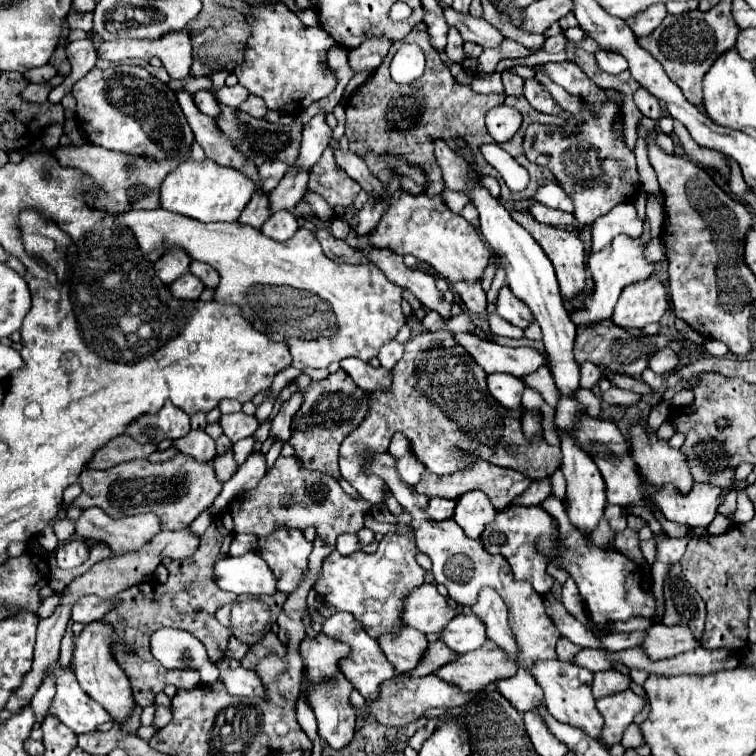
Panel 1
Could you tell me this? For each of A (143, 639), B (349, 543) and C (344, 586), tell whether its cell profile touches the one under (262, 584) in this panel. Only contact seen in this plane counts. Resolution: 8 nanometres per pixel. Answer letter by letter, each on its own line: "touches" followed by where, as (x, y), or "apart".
A: touches (215, 583)
B: apart
C: apart

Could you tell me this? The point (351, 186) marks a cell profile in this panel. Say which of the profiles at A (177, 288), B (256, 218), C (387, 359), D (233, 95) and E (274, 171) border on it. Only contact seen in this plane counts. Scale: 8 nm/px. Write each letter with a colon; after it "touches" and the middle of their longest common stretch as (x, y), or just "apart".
A: apart
B: apart
C: apart
D: apart
E: apart

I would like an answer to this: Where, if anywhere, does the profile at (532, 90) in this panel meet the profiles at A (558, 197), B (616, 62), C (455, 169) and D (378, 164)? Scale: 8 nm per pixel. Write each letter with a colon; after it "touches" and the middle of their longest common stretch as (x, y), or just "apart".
A: apart
B: apart
C: apart
D: touches (531, 105)

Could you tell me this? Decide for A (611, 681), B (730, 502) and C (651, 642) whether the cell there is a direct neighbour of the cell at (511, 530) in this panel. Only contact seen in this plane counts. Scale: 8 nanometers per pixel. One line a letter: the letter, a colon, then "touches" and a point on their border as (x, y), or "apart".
A: apart
B: apart
C: apart

